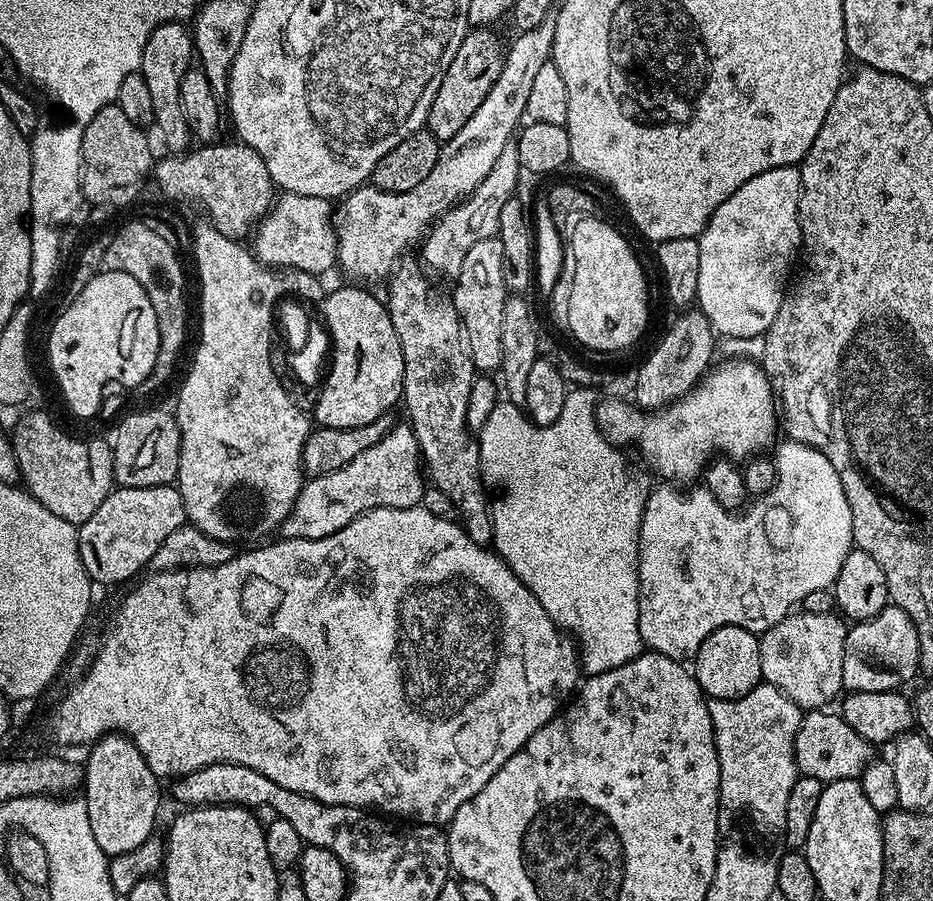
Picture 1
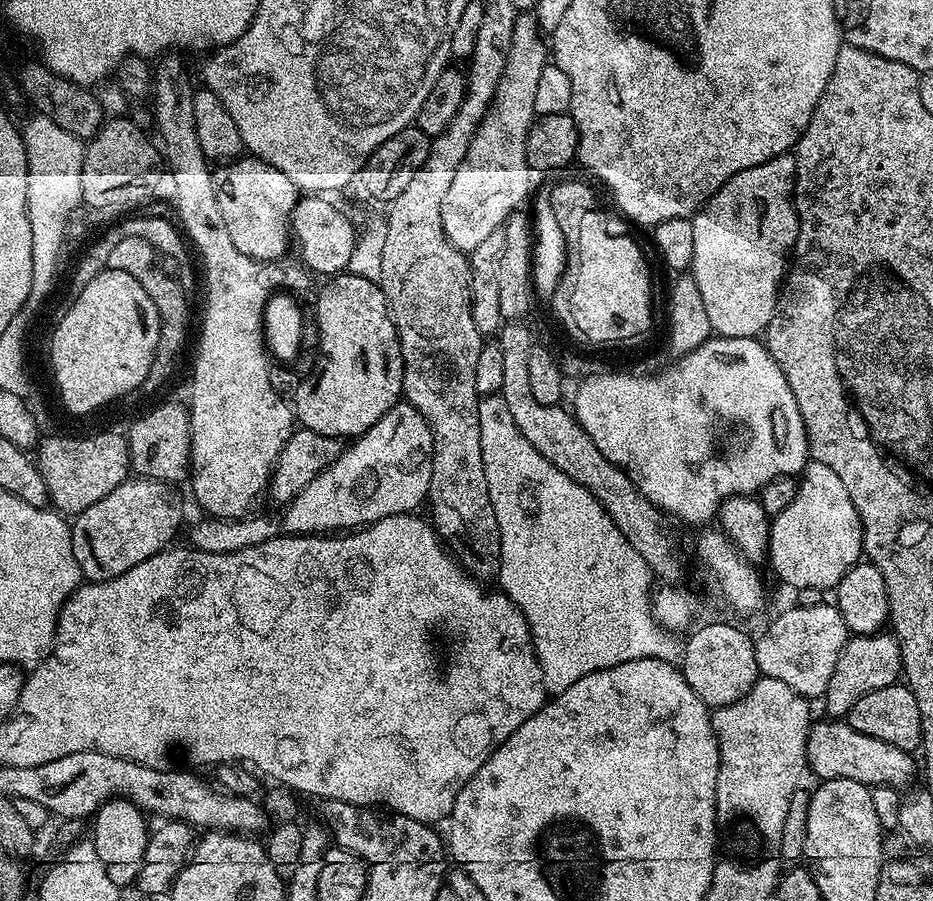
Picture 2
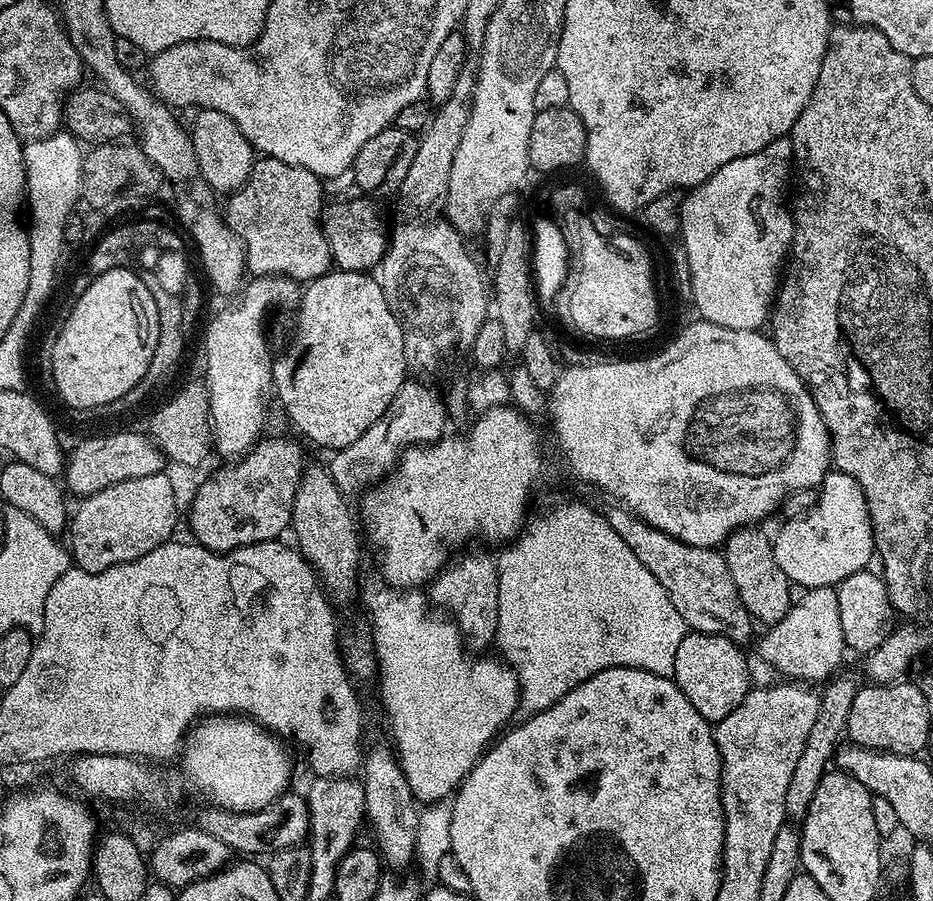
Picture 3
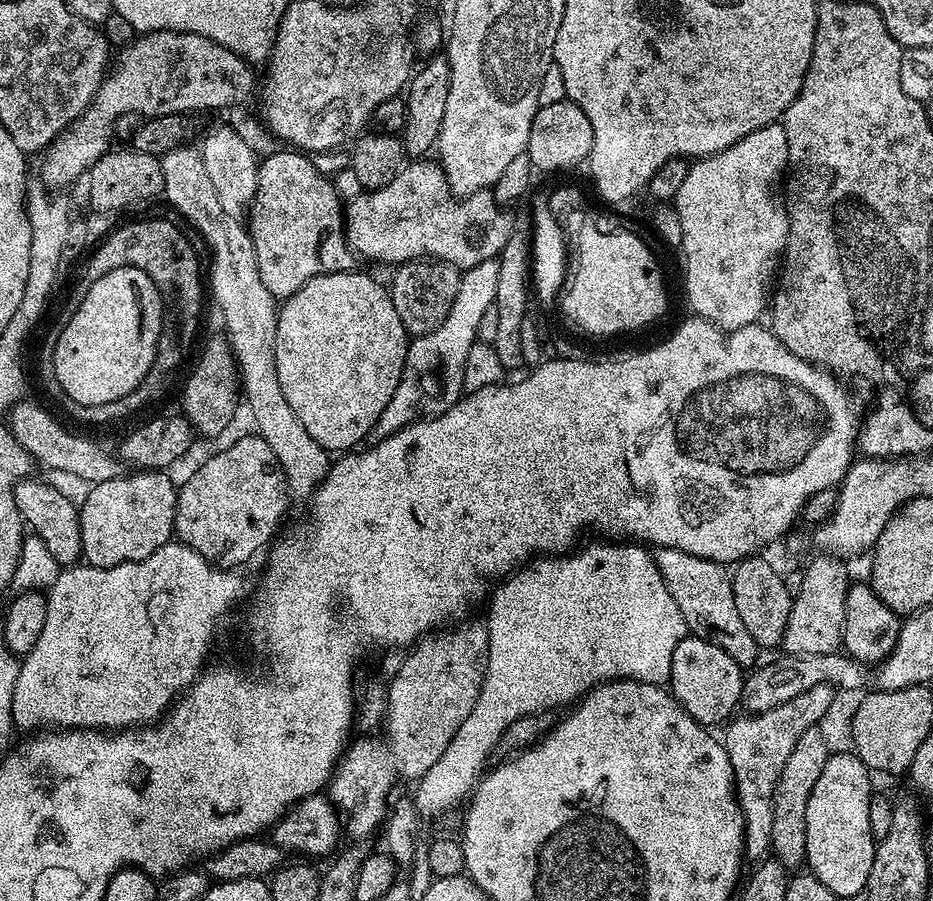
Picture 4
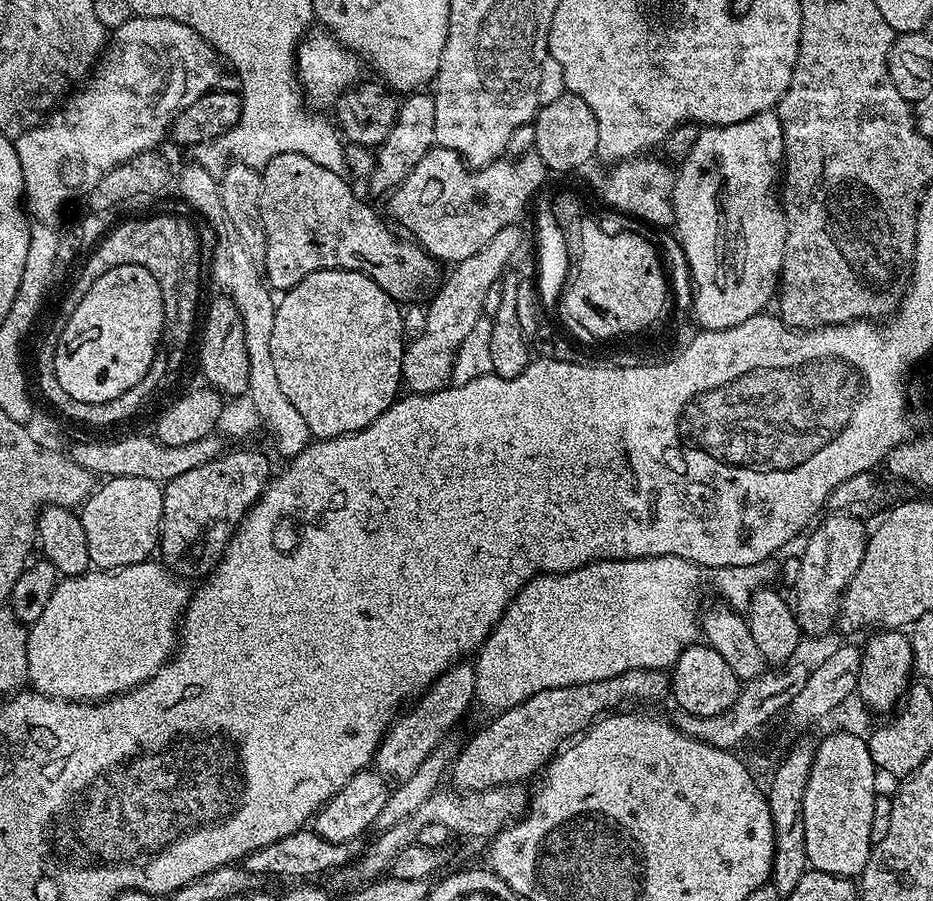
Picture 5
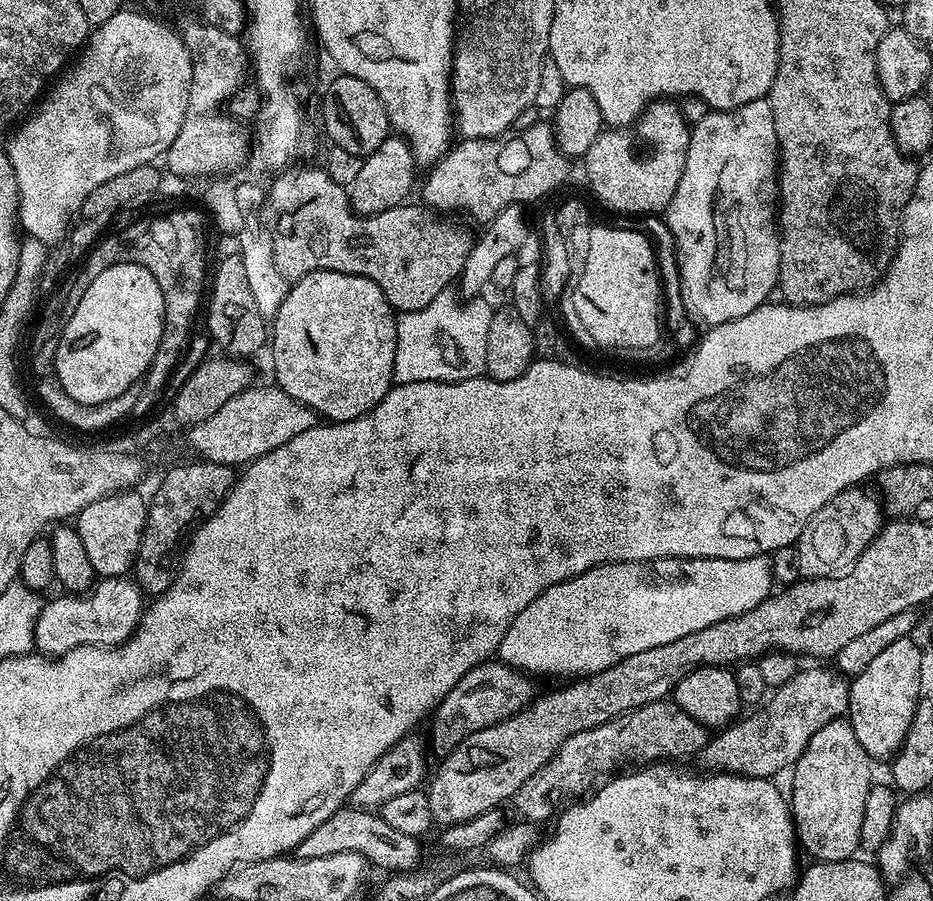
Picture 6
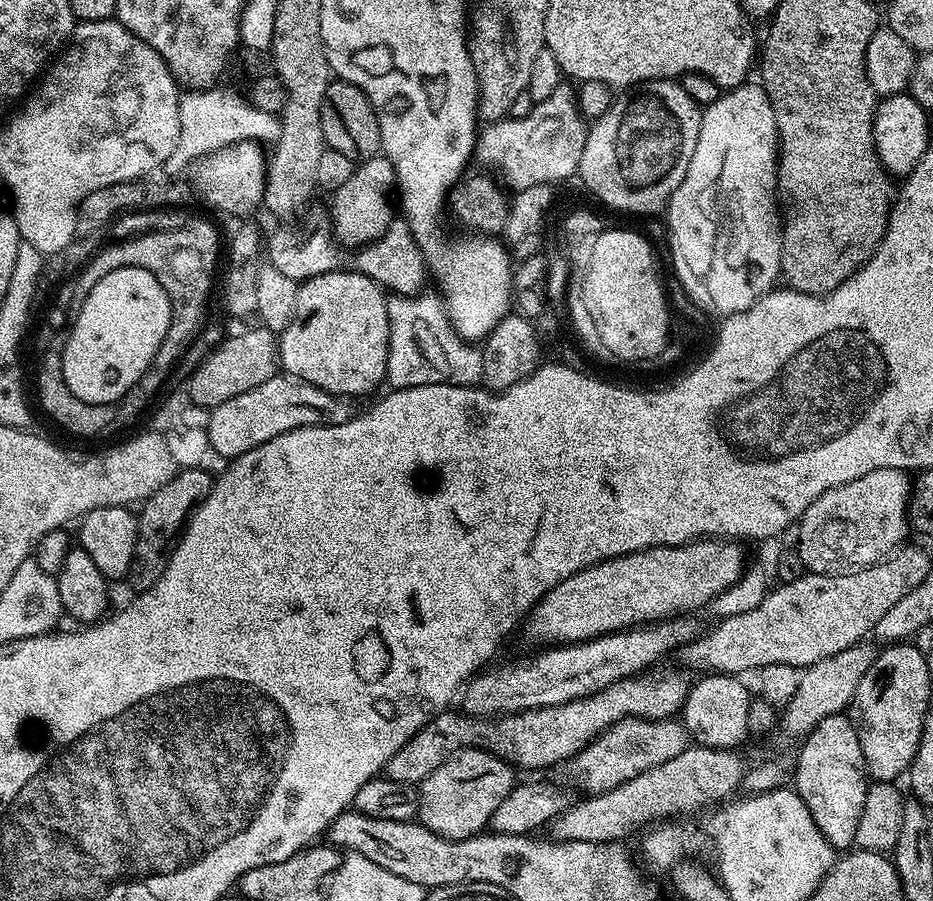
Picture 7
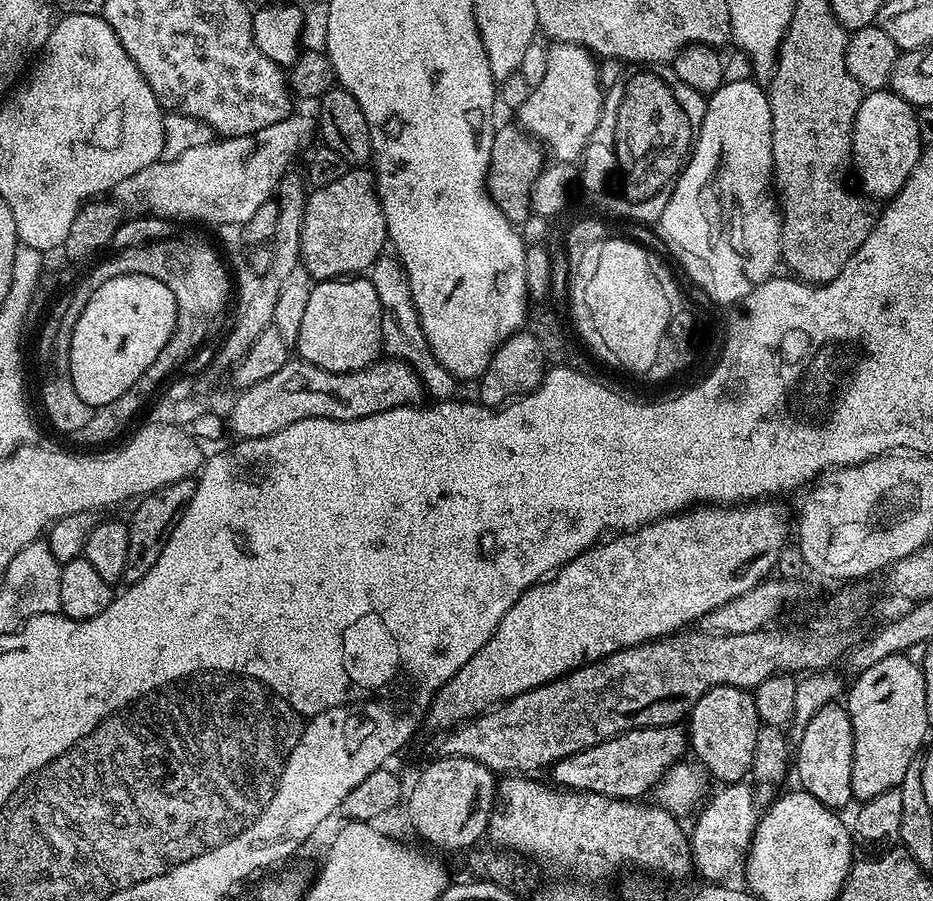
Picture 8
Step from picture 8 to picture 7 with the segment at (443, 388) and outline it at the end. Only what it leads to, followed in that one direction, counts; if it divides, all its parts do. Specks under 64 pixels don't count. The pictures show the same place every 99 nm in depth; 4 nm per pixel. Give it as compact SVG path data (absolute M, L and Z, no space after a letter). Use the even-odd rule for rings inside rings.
M435 291L427 292L415 296L392 294L387 297L387 383L393 389L431 384L479 385L482 381L481 349L475 343L460 339L448 321L444 301Z

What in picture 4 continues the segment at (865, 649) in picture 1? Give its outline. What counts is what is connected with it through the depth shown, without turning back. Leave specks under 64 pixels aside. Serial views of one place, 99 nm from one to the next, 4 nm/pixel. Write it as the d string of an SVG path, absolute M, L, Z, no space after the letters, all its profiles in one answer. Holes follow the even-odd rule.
M817 726L806 730L802 738L798 738L790 758L786 758L786 766L782 766L782 778L774 786L774 823L770 826L770 852L782 866L789 870L803 865L806 861L806 805L810 802L810 794L814 790L814 782L818 782L823 768L830 755L828 740L824 737L823 727Z

